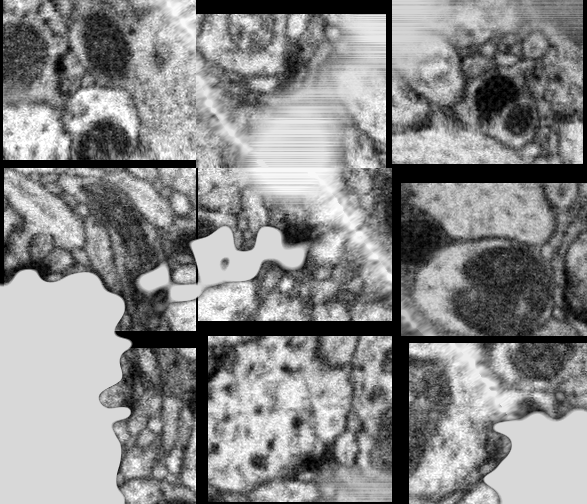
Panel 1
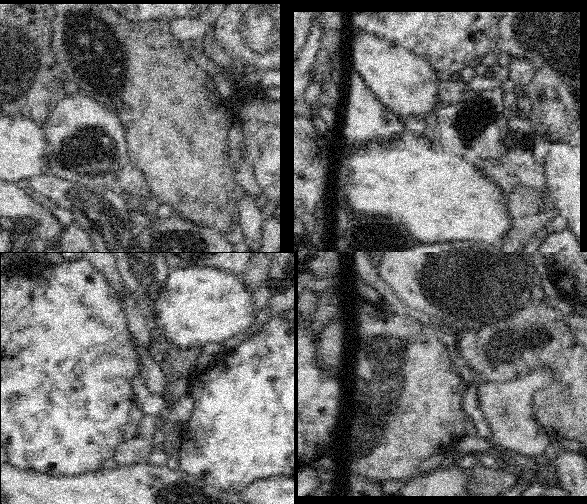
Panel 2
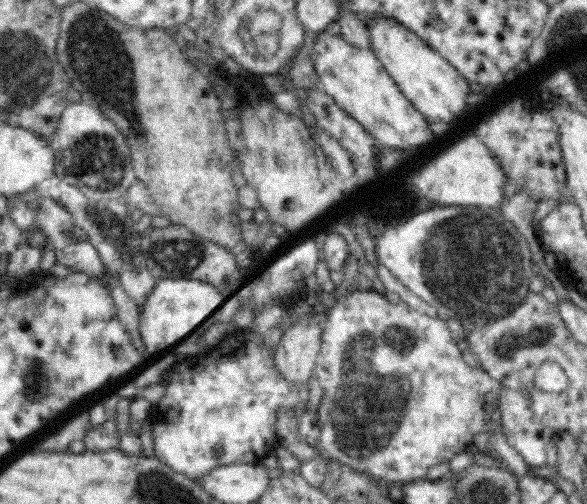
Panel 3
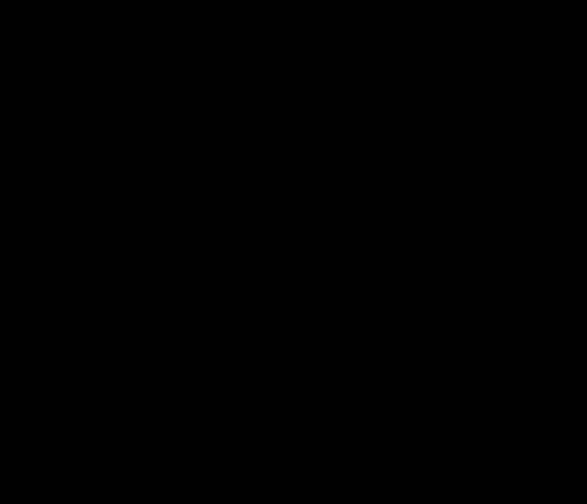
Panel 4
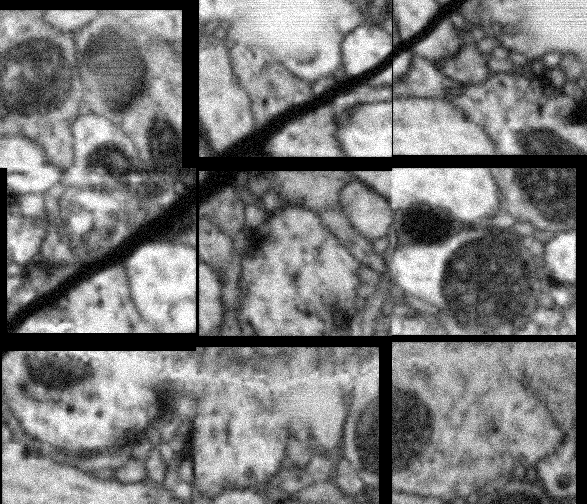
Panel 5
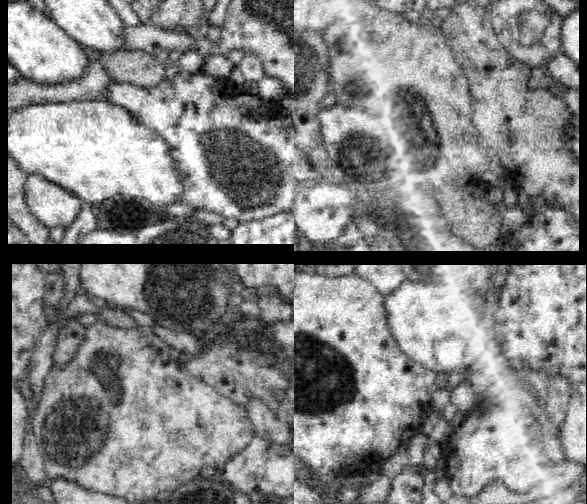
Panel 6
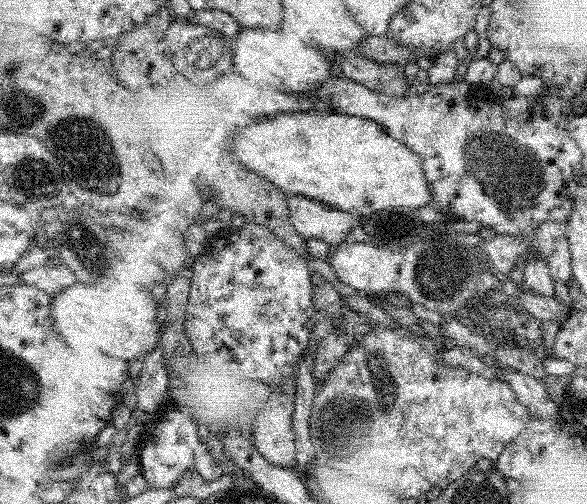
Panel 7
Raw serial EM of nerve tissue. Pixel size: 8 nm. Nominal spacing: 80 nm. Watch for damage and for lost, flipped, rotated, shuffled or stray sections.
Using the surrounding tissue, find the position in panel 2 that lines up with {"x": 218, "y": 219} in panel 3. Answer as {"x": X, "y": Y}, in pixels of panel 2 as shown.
{"x": 210, "y": 208}

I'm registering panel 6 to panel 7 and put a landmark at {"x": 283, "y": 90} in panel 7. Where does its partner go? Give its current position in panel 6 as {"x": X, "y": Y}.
{"x": 26, "y": 75}

